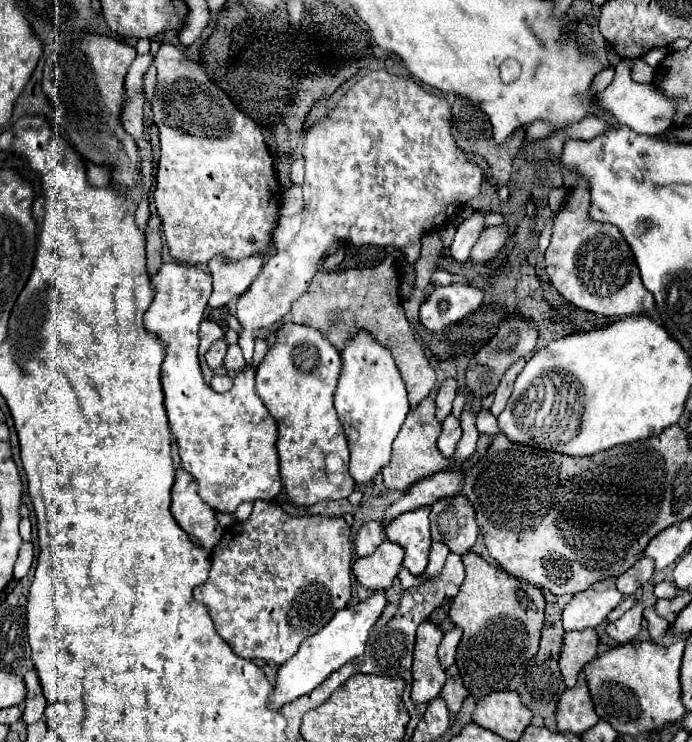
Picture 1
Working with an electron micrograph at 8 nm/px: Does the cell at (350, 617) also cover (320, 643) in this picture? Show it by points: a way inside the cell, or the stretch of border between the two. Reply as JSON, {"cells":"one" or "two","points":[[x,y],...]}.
{"cells":"one","points":[[333,627]]}

